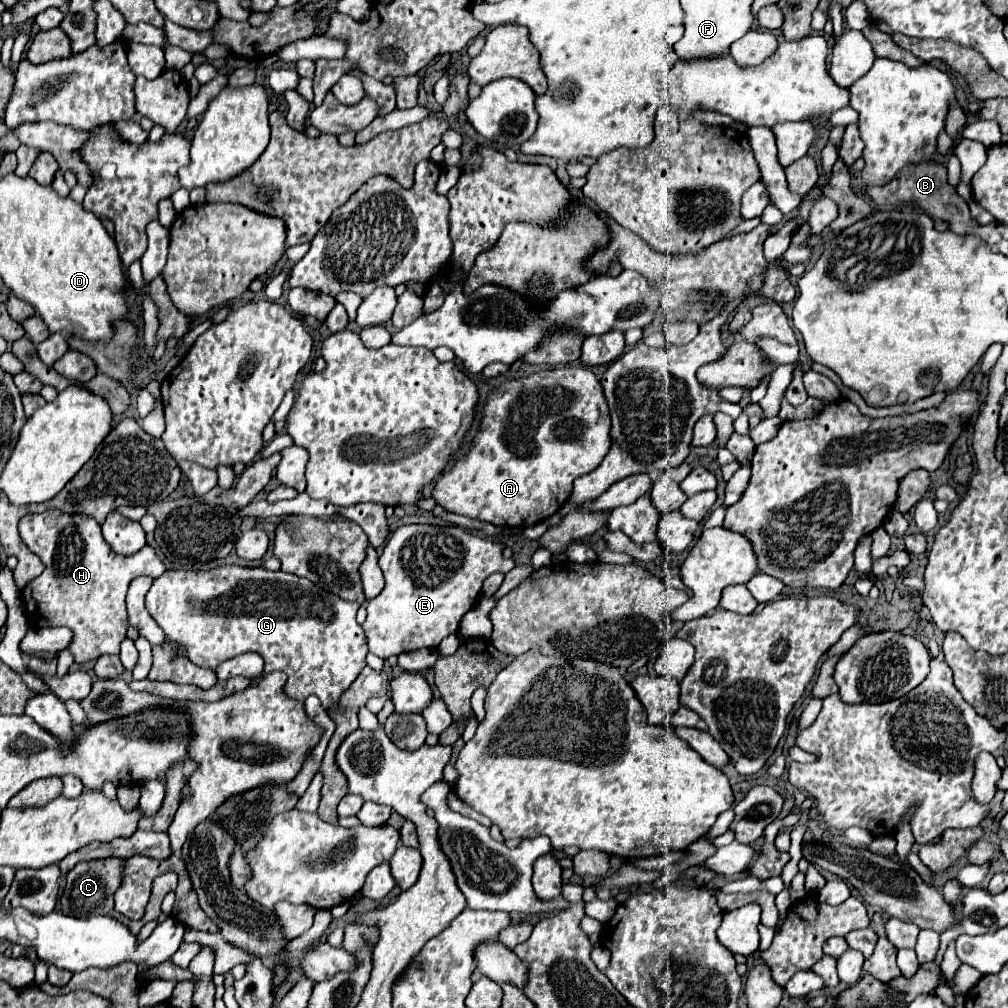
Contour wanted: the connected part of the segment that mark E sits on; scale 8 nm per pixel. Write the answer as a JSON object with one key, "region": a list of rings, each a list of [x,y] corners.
{"region":[[[409,524],[397,528],[383,546],[379,556],[379,568],[385,576],[383,592],[373,598],[367,606],[367,620],[363,622],[369,652],[387,660],[401,652],[411,652],[419,648],[437,648],[439,642],[457,632],[459,622],[465,612],[469,612],[479,600],[481,584],[493,572],[506,574],[515,567],[513,558],[503,558],[503,544],[487,538],[477,538],[459,526],[429,526],[429,524]]]}

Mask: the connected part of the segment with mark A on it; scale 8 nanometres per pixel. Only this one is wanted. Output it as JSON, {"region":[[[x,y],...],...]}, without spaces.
{"region":[[[567,364],[567,366],[557,366],[557,368],[543,368],[543,370],[533,372],[531,376],[527,374],[527,376],[521,376],[521,378],[505,380],[499,388],[495,388],[489,394],[487,402],[483,404],[481,428],[479,428],[477,436],[473,438],[471,448],[465,452],[465,456],[461,456],[461,460],[455,460],[455,464],[451,466],[451,470],[443,472],[437,478],[433,490],[431,490],[431,496],[437,502],[437,506],[445,508],[447,512],[461,514],[461,516],[467,516],[467,518],[473,518],[473,520],[479,520],[479,522],[487,522],[487,524],[501,526],[501,528],[507,528],[507,526],[509,528],[527,528],[527,526],[533,526],[533,524],[543,522],[549,516],[553,516],[569,500],[571,486],[573,486],[573,480],[577,476],[589,474],[591,470],[595,470],[601,464],[601,460],[605,458],[605,454],[607,454],[607,450],[611,446],[609,430],[611,430],[611,418],[609,418],[609,408],[607,408],[607,402],[605,402],[605,396],[603,396],[603,386],[597,380],[597,376],[591,370],[587,370],[585,366]]]}

